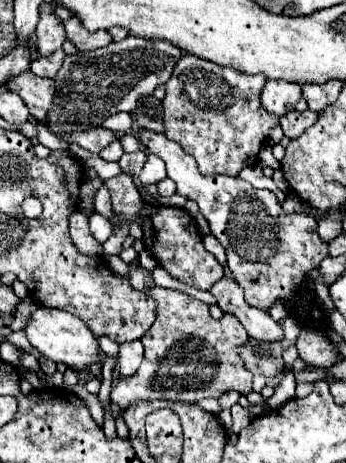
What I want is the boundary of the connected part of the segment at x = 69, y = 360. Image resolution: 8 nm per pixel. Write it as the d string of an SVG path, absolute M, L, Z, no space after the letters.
M39 306L27 326L25 326L25 334L29 338L29 342L47 358L51 358L53 362L61 362L65 364L67 368L71 370L77 370L77 372L85 372L89 364L97 364L101 360L101 348L99 344L95 342L95 336L93 332L85 326L85 322L81 322L81 318L69 314L69 312L63 312L63 310L55 310L55 308L45 308L45 306Z

